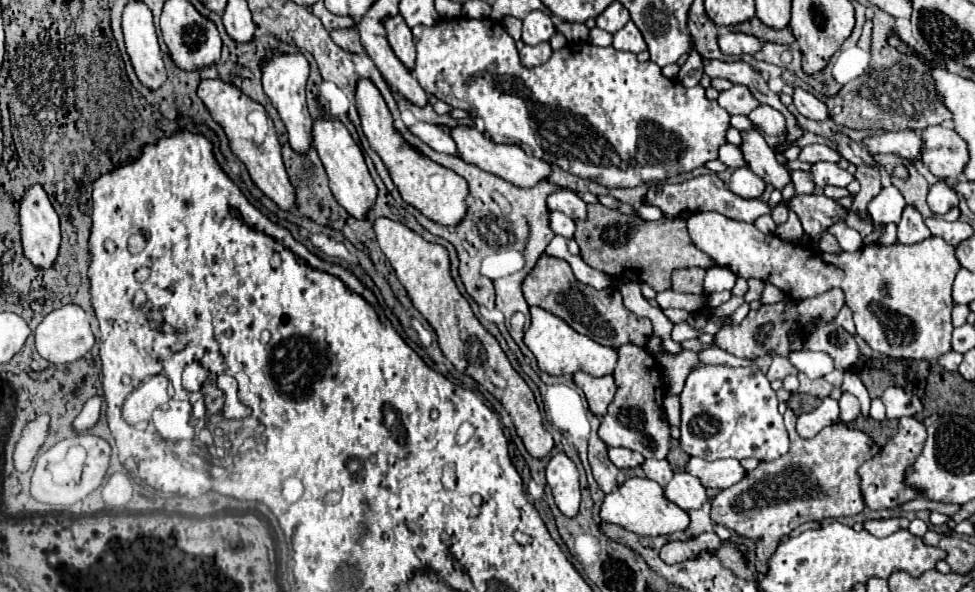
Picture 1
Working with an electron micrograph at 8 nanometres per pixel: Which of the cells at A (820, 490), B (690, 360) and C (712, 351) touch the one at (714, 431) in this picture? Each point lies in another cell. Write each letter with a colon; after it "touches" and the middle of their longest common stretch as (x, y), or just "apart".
A: touches (789, 441)
B: touches (687, 378)
C: touches (726, 365)

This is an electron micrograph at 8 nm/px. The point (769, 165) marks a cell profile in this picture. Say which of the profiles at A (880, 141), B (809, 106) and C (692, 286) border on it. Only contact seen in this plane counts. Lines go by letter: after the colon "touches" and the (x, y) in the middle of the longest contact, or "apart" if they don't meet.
A: apart
B: apart
C: apart

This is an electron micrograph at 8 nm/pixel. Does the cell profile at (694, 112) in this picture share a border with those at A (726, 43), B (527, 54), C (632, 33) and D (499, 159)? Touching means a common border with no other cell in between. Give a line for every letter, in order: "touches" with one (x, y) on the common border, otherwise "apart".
A: apart
B: touches (534, 65)
C: touches (623, 51)
D: touches (519, 147)

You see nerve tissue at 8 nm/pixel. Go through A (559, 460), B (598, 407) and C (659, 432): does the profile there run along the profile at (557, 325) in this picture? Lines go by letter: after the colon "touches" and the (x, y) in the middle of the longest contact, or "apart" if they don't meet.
A: apart
B: touches (591, 375)
C: touches (616, 363)

